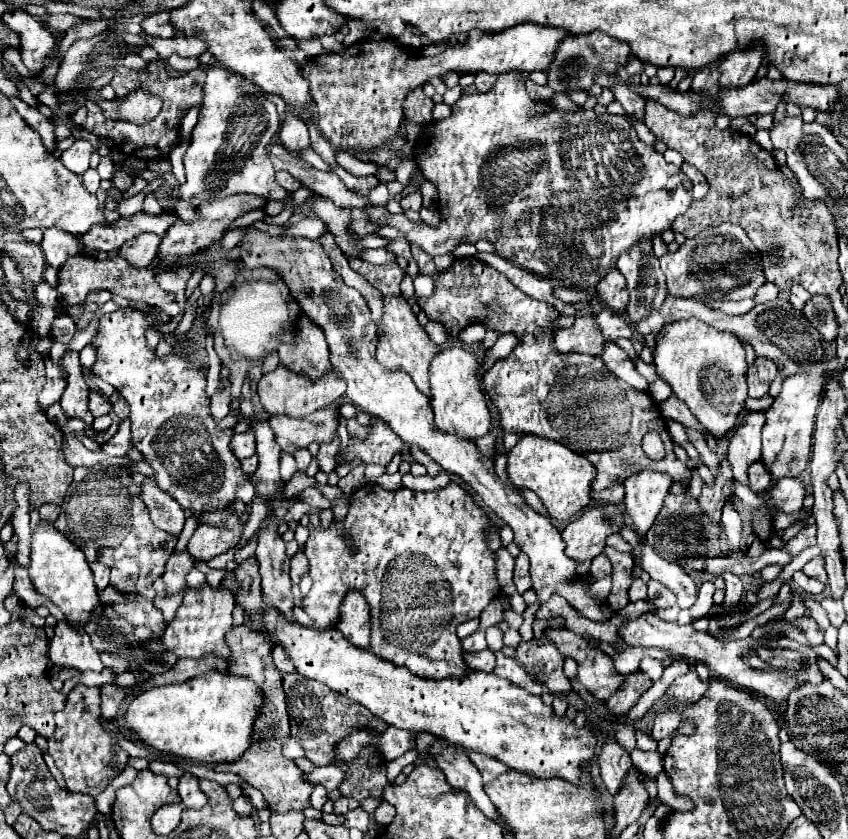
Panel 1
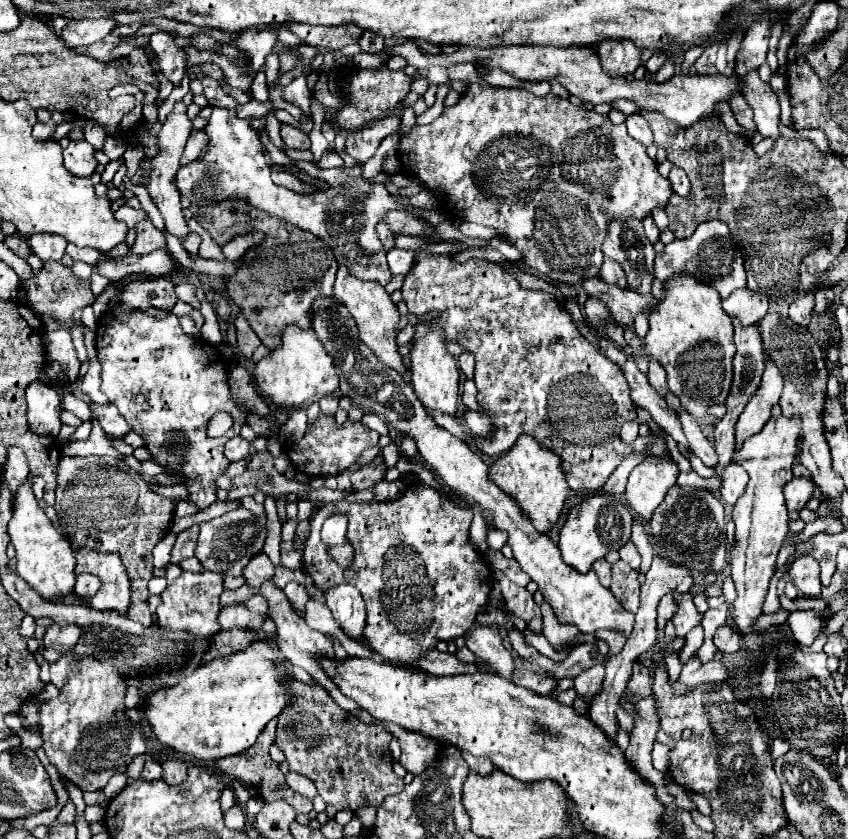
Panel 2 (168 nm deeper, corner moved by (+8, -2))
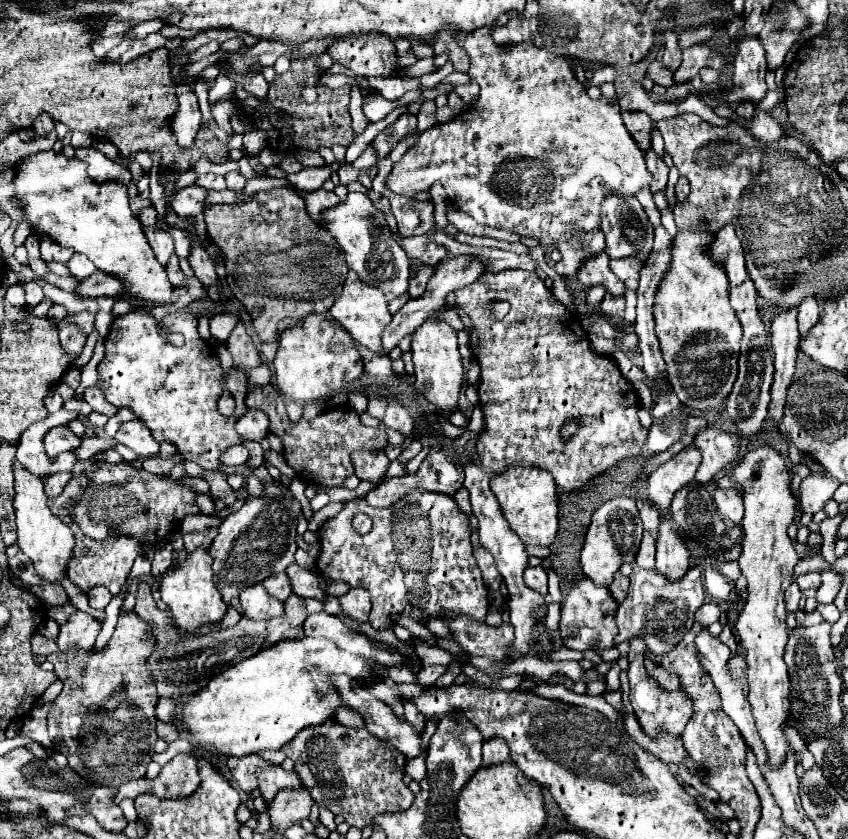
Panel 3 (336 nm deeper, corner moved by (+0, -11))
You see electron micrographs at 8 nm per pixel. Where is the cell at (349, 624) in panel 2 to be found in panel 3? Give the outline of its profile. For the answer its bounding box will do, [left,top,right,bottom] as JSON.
[340,587,370,621]

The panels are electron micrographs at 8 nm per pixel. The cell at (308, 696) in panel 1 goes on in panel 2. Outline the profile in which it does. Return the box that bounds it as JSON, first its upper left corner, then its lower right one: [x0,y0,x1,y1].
[276,680,404,810]

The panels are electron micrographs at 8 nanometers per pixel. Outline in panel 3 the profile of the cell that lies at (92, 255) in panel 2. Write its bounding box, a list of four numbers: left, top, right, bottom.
[68,253,96,281]

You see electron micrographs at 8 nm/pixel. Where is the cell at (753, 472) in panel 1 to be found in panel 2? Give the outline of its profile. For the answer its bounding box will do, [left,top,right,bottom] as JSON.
[722,466,748,504]

